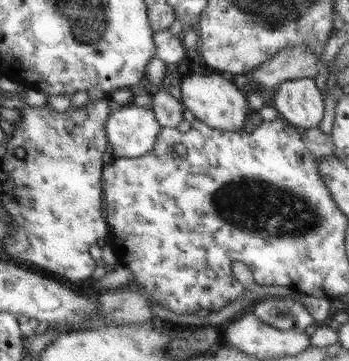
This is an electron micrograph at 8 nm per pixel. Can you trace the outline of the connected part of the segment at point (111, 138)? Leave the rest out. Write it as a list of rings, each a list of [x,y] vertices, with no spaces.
[[[129,103],[124,107],[115,107],[110,112],[104,130],[109,149],[115,157],[133,158],[144,156],[153,150],[162,127],[157,123],[150,105],[137,106]]]

